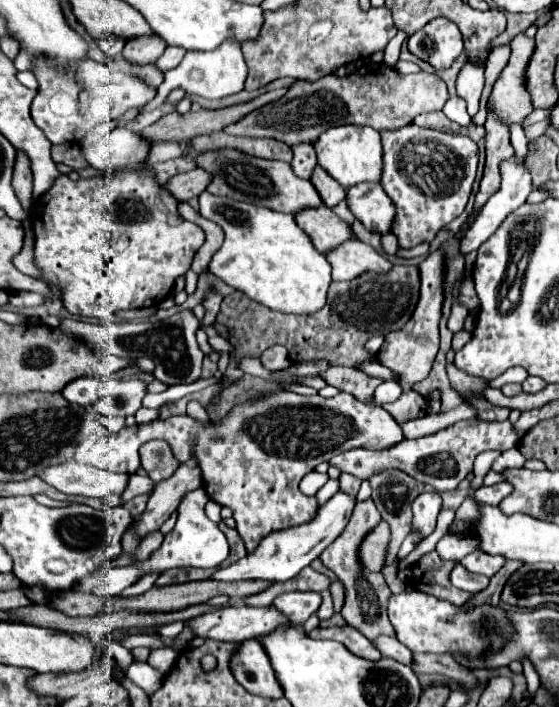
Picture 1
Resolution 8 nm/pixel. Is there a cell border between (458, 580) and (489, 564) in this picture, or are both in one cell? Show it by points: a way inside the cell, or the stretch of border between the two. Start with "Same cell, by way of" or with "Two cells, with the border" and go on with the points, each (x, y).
Two cells, with the border (460, 564), (463, 565), (465, 569), (468, 569), (473, 573), (486, 575), (488, 578), (490, 578)

